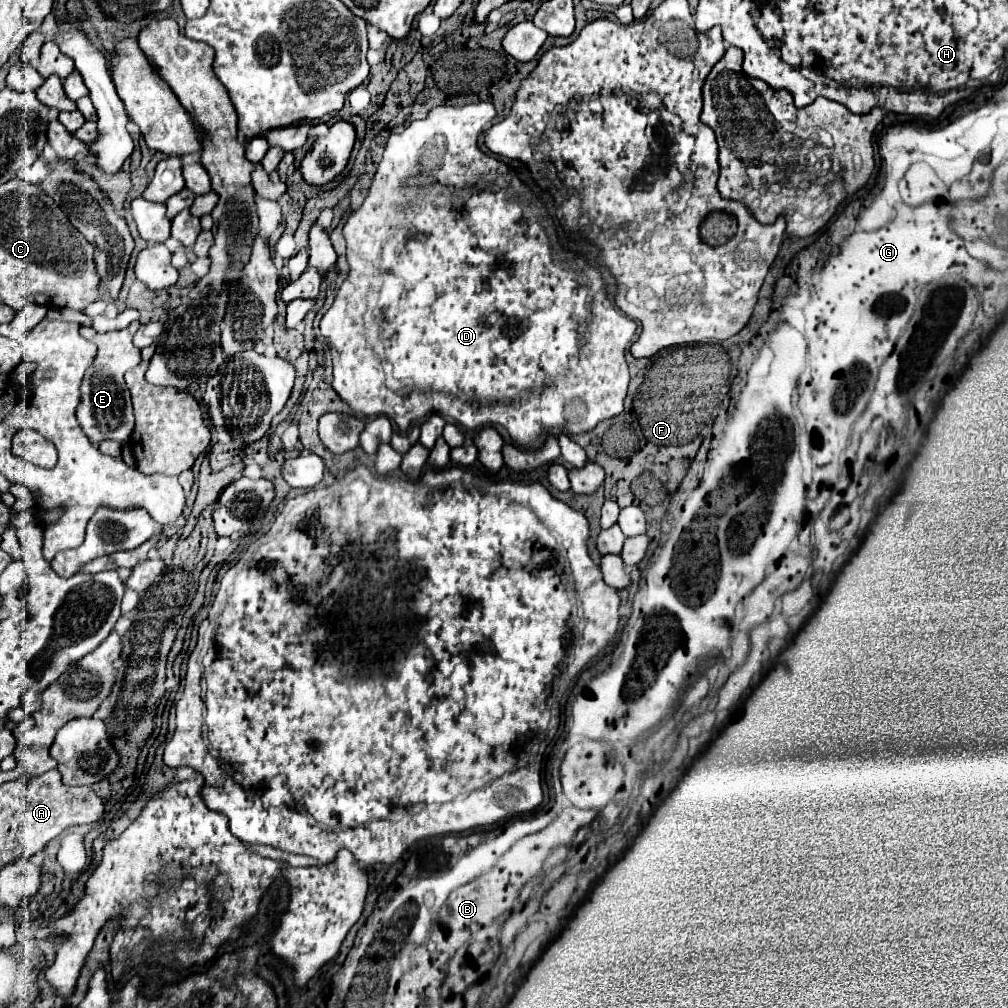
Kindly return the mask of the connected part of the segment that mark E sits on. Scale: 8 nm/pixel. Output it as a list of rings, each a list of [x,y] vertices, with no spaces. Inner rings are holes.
[[[133,321],[127,329],[111,331],[111,333],[97,333],[91,327],[79,329],[85,339],[97,345],[95,361],[89,365],[81,381],[81,403],[77,407],[77,419],[93,445],[99,445],[105,439],[127,443],[133,433],[133,427],[135,427],[133,405],[131,405],[131,397],[123,381],[123,375],[129,367],[137,367],[141,363],[141,353],[133,345],[133,335],[137,329],[139,329],[139,321]]]

